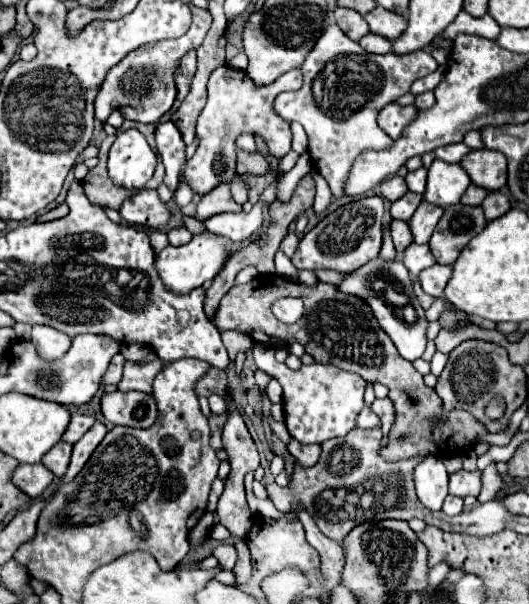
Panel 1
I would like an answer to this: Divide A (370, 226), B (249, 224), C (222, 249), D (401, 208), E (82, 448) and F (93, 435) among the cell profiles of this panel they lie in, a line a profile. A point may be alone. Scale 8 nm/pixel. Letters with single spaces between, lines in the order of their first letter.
A
B
C
D
E F

